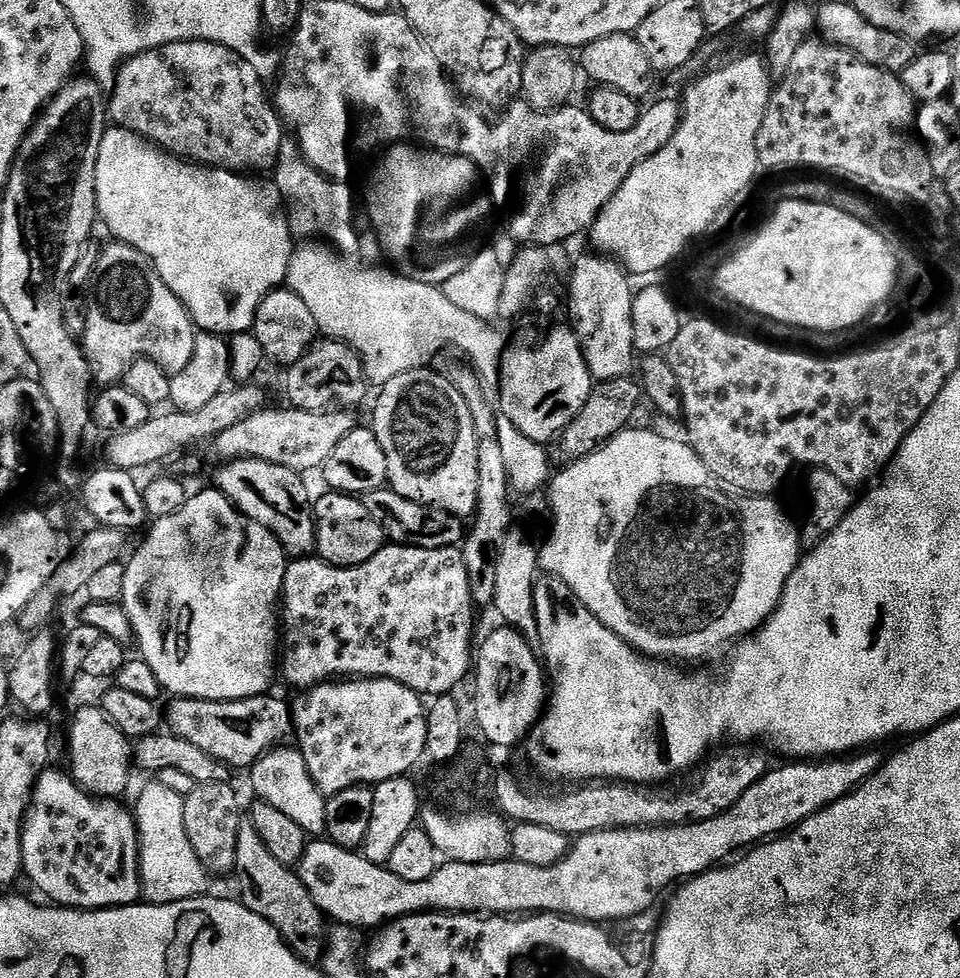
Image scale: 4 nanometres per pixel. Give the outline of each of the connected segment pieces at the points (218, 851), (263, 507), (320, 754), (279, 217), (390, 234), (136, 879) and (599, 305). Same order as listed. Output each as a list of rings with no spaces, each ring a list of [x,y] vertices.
[[[210,782],[198,784],[189,796],[184,797],[186,806],[186,836],[194,854],[204,863],[209,873],[232,872],[238,858],[238,830],[242,823],[240,800],[231,783]]]
[[[258,458],[230,460],[219,465],[215,487],[243,516],[249,516],[258,526],[266,526],[278,538],[288,558],[308,558],[316,552],[316,518],[314,500],[308,497],[305,477],[286,466],[262,462]]]
[[[344,678],[339,682],[329,682],[327,684],[319,684],[316,688],[307,689],[295,701],[291,701],[290,707],[292,710],[292,718],[294,721],[294,744],[299,748],[302,758],[306,758],[306,770],[310,770],[310,778],[314,778],[314,784],[318,786],[320,793],[325,798],[338,794],[342,790],[350,790],[354,786],[363,784],[365,786],[375,786],[393,780],[399,776],[407,777],[408,771],[415,766],[421,759],[425,759],[426,753],[424,747],[426,746],[426,718],[428,713],[426,711],[425,701],[414,690],[410,690],[406,686],[402,686],[393,680],[357,680],[355,678]]]
[[[109,127],[102,138],[102,146],[98,146],[98,166],[96,167],[96,210],[102,224],[113,232],[115,239],[122,244],[134,246],[152,263],[152,269],[170,286],[170,290],[182,302],[184,309],[197,329],[202,332],[245,332],[251,329],[254,318],[258,314],[258,306],[262,306],[262,298],[270,294],[275,288],[281,287],[288,279],[288,267],[292,261],[294,251],[294,237],[292,226],[288,223],[288,214],[284,202],[284,195],[271,179],[257,178],[252,174],[227,172],[221,168],[205,168],[203,164],[194,164],[164,151],[143,136],[134,134],[125,128]]]
[[[412,142],[391,145],[380,158],[368,180],[368,216],[381,249],[389,261],[397,260],[399,267],[413,280],[445,285],[467,266],[474,252],[472,243],[476,235],[487,226],[494,213],[491,195],[482,187],[480,169],[467,156],[452,156],[449,152],[438,152]]]
[[[55,766],[49,767],[38,778],[36,789],[32,792],[32,805],[28,813],[24,815],[24,829],[22,830],[22,858],[24,866],[22,869],[25,877],[32,879],[32,884],[44,896],[49,896],[53,905],[61,908],[79,908],[81,910],[95,910],[97,908],[125,908],[128,904],[137,903],[141,899],[142,889],[140,887],[140,835],[136,829],[136,818],[131,811],[128,812],[112,798],[101,798],[92,796],[89,792],[76,785],[75,780],[67,771],[59,772]]]
[[[608,254],[580,256],[568,280],[568,308],[576,319],[574,331],[593,381],[632,376],[638,353],[634,338],[634,287],[629,273],[619,260]]]

